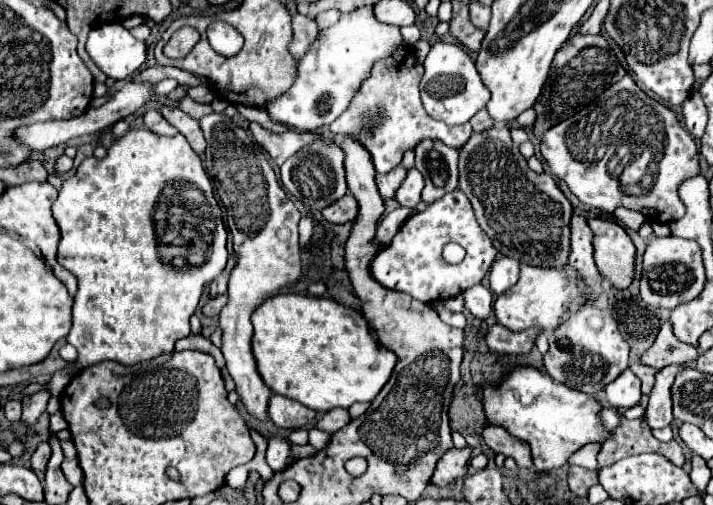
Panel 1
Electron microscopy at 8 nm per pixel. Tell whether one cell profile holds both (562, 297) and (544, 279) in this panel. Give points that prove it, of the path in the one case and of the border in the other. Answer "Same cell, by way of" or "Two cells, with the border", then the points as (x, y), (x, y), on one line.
Same cell, by way of (553, 288)

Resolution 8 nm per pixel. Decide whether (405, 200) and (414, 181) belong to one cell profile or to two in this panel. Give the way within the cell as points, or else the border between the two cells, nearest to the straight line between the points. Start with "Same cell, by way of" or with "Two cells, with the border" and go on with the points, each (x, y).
Same cell, by way of (412, 192)

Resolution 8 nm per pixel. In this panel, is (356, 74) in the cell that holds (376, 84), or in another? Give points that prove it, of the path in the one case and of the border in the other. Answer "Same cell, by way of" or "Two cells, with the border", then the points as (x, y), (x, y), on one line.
Two cells, with the border (332, 123), (349, 108), (352, 98), (359, 92), (359, 87), (370, 77), (375, 63), (383, 59), (389, 59), (391, 55), (397, 52)

